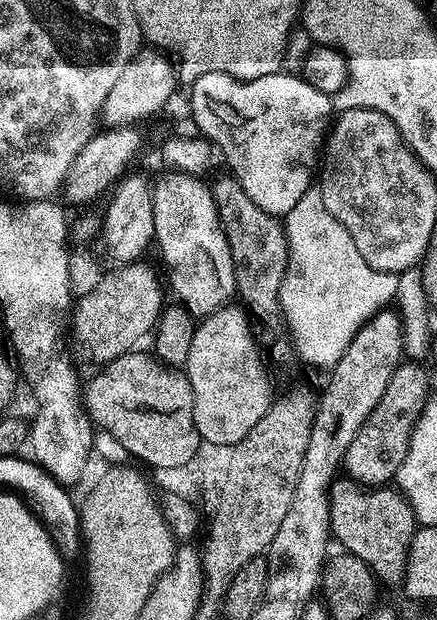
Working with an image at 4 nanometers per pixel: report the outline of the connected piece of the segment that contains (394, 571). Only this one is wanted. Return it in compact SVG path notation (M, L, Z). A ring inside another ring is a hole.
M338 480L329 489L329 529L332 537L336 541L338 538L348 553L367 563L382 583L400 583L405 576L409 545L419 523L404 494L396 489L366 488L360 482Z

